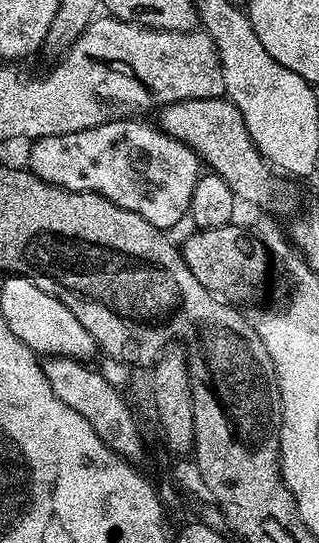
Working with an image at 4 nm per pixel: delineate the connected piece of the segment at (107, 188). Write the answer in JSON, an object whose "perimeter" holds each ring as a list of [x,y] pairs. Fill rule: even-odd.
{"perimeter":[[[108,119],[104,124],[95,125],[86,131],[37,137],[31,145],[26,165],[38,179],[63,189],[102,195],[110,199],[110,203],[118,203],[118,207],[126,207],[126,211],[142,215],[146,223],[154,223],[154,227],[165,231],[172,231],[180,220],[188,217],[196,181],[202,176],[202,162],[194,150],[169,133],[162,132],[155,124],[147,125],[144,121]]]}

